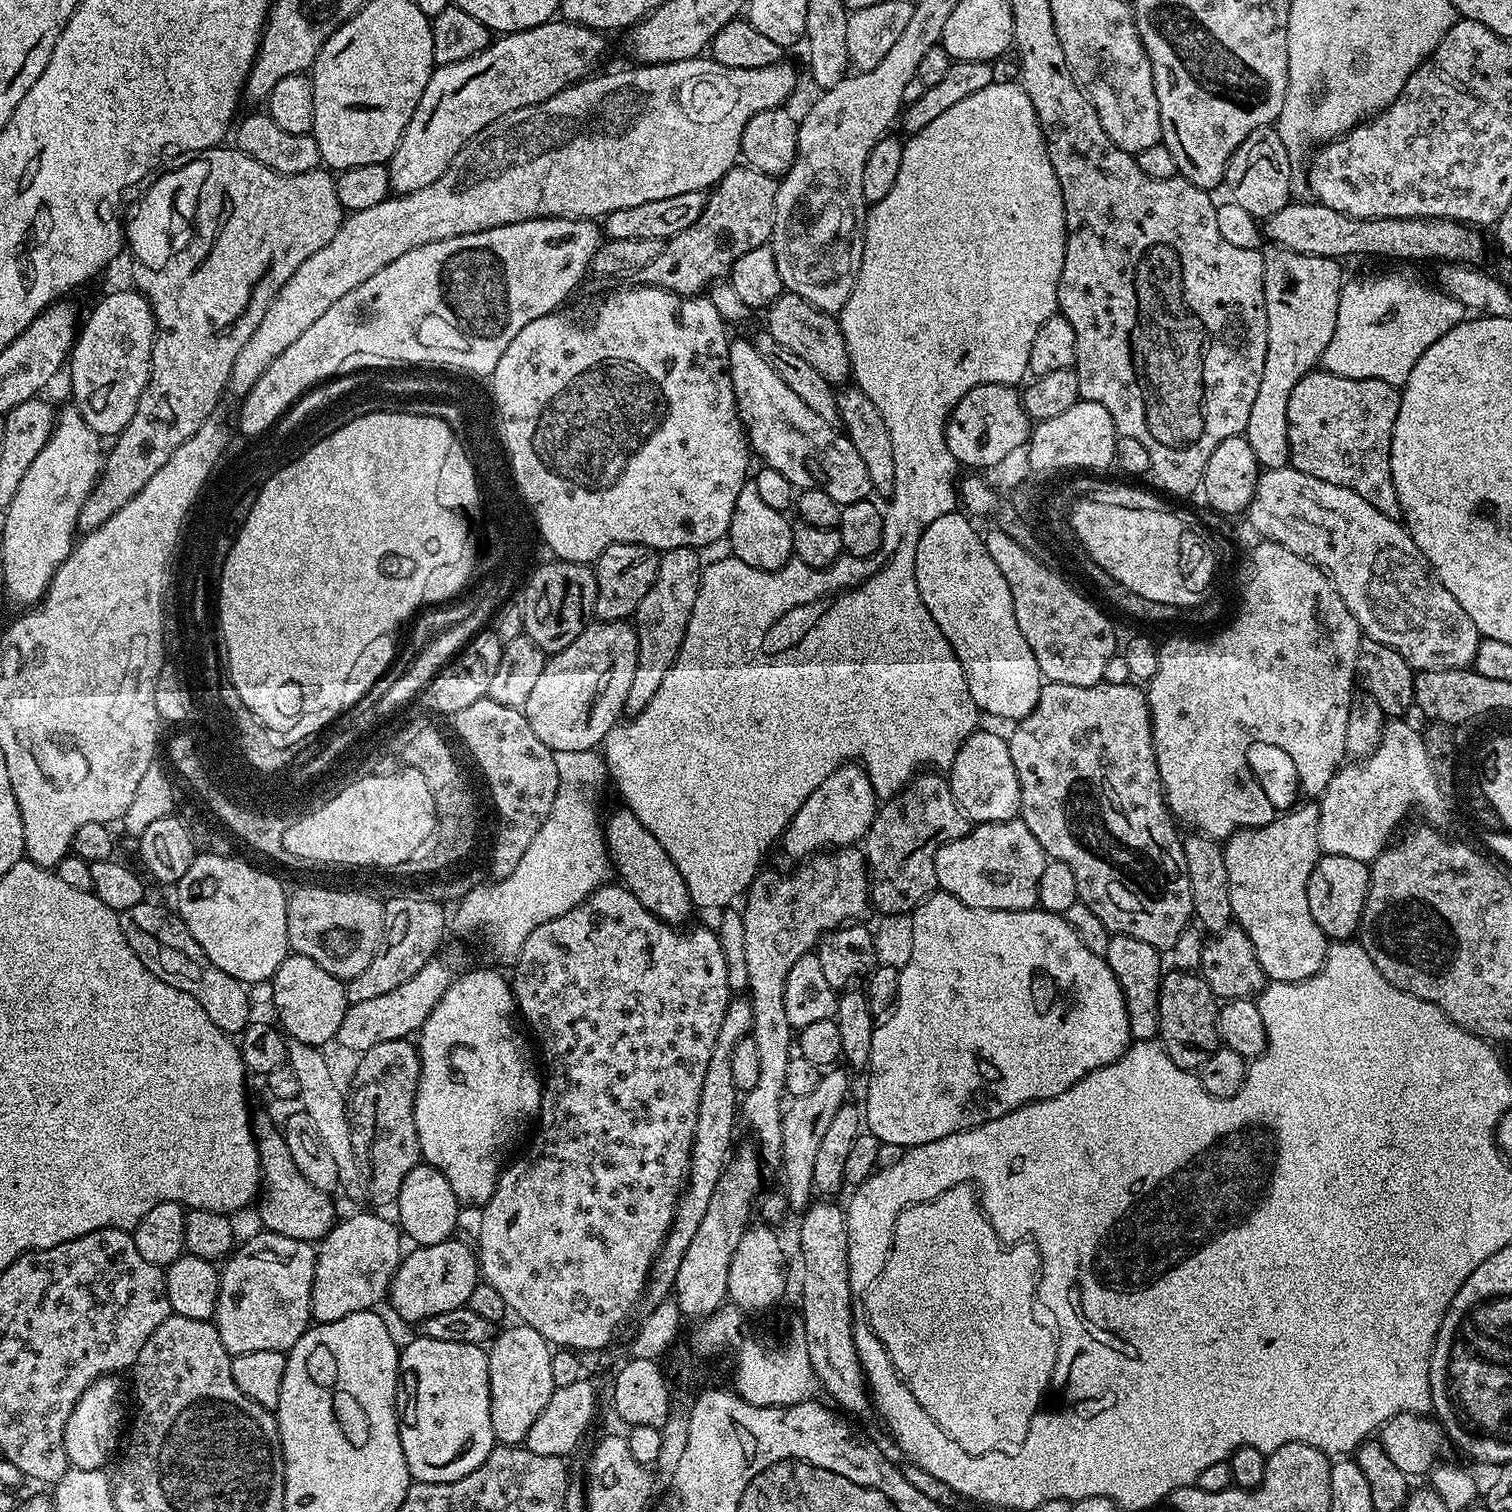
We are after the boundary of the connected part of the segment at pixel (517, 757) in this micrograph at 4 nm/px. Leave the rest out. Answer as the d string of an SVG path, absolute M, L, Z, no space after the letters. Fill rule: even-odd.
M488 695L455 714L455 735L472 745L471 759L476 759L488 783L488 792L500 819L500 829L490 841L490 872L496 880L501 880L514 874L514 866L522 862L522 854L526 854L530 842L534 842L534 834L542 830L542 822L546 822L550 814L560 784L555 752L534 735L521 709L501 706Z

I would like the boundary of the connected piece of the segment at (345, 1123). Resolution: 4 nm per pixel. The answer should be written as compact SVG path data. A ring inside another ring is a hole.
M287 1039L288 1064L297 1075L299 1086L298 1102L301 1111L304 1111L314 1120L318 1134L322 1136L322 1142L326 1150L333 1155L338 1167L338 1178L341 1191L354 1199L363 1197L363 1180L361 1168L358 1166L357 1155L354 1152L354 1144L350 1137L347 1097L344 1094L334 1076L334 1072L326 1060L323 1052L317 1045L300 1042L298 1039Z

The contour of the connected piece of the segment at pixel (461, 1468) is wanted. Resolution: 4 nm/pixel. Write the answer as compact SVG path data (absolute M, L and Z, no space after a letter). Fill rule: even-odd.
M421 1335L415 1339L400 1352L402 1454L406 1454L413 1481L454 1482L482 1466L498 1444L494 1426L490 1426L488 1353L479 1344L434 1342L434 1338Z

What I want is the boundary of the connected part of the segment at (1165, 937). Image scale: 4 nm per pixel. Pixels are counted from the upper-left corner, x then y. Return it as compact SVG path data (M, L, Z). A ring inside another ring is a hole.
M1051 682L1041 683L1040 693L1038 694L1038 702L1034 706L1034 710L1030 710L1030 714L1026 714L1026 718L1015 721L1012 733L1007 733L1008 749L1010 750L1010 758L1014 762L1014 770L1018 774L1018 786L1020 787L1020 814L1019 819L1026 822L1026 826L1030 826L1030 834L1034 834L1034 838L1038 838L1038 842L1042 846L1045 857L1057 860L1058 862L1066 862L1066 866L1070 866L1070 871L1074 873L1074 879L1078 881L1078 894L1080 895L1079 903L1090 906L1090 910L1094 910L1094 914L1098 914L1098 918L1102 918L1102 922L1107 926L1109 932L1117 936L1129 936L1130 938L1138 938L1141 942L1150 942L1150 946L1161 950L1170 950L1174 946L1174 941L1178 939L1178 934L1182 934L1182 930L1189 927L1192 915L1192 895L1190 894L1190 874L1186 870L1186 858L1184 857L1184 841L1181 833L1176 833L1178 829L1177 821L1168 810L1168 804L1164 800L1164 787L1160 784L1160 775L1158 774L1158 762L1154 754L1154 746L1152 745L1152 715L1148 709L1148 697L1143 687L1137 686L1135 683L1126 684L1106 684L1099 683L1094 686L1070 686L1069 684L1053 684Z

